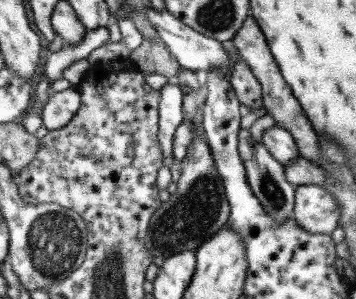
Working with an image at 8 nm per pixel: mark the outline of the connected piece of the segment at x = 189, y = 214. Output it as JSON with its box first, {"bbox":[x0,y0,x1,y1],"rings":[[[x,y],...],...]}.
{"bbox":[146,68,231,259],"rings":[[[182,68],[182,71],[184,73],[180,75],[180,84],[185,93],[185,121],[193,123],[195,138],[187,156],[179,162],[181,175],[177,181],[178,188],[170,196],[169,201],[163,203],[157,213],[153,215],[146,238],[149,250],[156,257],[160,255],[164,259],[186,250],[197,250],[205,241],[212,239],[227,225],[231,210],[222,177],[216,169],[215,155],[203,134],[204,111],[200,111],[200,107],[198,107],[198,94],[200,94],[201,85],[198,83],[197,71],[186,68]]]}

